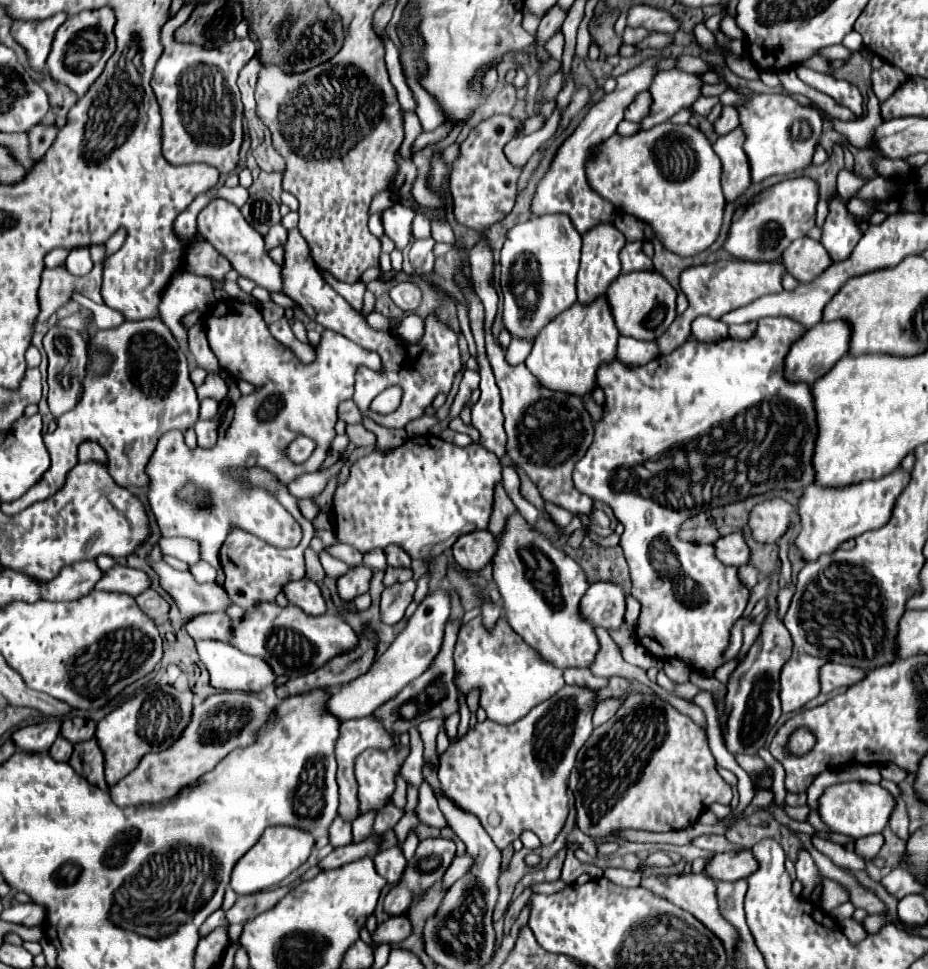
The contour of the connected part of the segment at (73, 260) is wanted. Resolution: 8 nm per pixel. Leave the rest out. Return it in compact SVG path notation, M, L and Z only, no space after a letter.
M79 247L73 249L66 259L66 265L62 265L62 267L67 267L67 270L76 276L88 274L93 268L93 262L88 248Z

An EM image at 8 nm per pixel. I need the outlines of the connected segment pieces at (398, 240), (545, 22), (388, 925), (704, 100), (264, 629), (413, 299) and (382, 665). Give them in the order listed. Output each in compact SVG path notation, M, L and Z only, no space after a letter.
M392 205L382 211L384 233L394 241L398 251L404 251L412 239L412 219L414 219L414 211L402 205Z
M554 7L550 13L546 13L546 17L540 21L540 27L538 27L538 35L536 35L536 41L538 41L538 49L540 49L540 59L546 57L546 51L542 49L544 43L556 33L556 29L560 29L562 21L564 21L566 13L560 9L560 7Z
M390 917L388 921L380 923L372 933L372 941L380 943L400 943L410 935L410 919L408 917Z
M700 97L700 99L692 105L692 109L694 109L694 113L698 113L698 115L702 115L702 117L708 117L710 109L712 109L716 103L718 103L718 97Z
M260 603L252 613L246 613L238 627L234 627L230 643L248 655L262 657L272 665L276 675L288 675L290 679L294 679L322 667L342 653L356 649L358 635L338 615L326 613L310 617L294 605L278 607L274 603Z
M398 283L390 289L390 299L402 309L412 313L420 305L420 289L414 283Z
M444 591L426 595L426 599L418 605L416 613L408 621L406 629L396 637L396 641L388 647L388 651L384 655L376 657L376 661L364 675L360 675L358 679L350 681L350 683L342 685L338 691L334 691L330 695L330 699L326 701L326 711L344 723L350 719L368 717L378 705L396 697L410 681L420 677L420 673L424 669L428 669L432 665L432 661L436 659L440 645L442 645L448 613L450 613L450 599Z

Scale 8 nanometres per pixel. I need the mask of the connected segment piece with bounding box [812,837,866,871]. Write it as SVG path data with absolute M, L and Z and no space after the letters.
M812 837L814 847L824 853L826 857L830 857L834 861L834 865L844 867L844 869L856 869L856 871L866 871L866 861L860 859L854 851L848 851L846 847L832 843L832 841L824 841L818 837Z

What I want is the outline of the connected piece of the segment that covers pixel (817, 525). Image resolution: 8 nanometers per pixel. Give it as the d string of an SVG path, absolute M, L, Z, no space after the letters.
M896 469L894 473L876 479L856 483L852 487L842 489L826 489L818 485L810 485L804 489L798 499L798 515L800 515L800 533L794 539L798 555L802 561L816 561L820 555L830 555L844 541L862 535L864 531L878 529L882 523L890 519L892 507L904 485L908 483L908 473Z

